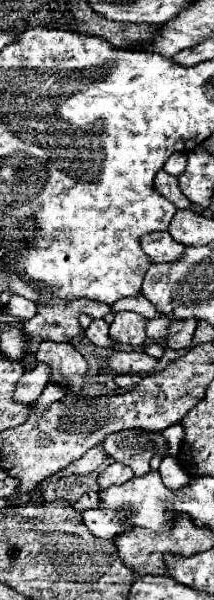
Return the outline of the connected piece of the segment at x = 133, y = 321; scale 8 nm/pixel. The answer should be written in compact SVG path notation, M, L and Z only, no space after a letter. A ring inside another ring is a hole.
M121 310L121 312L115 312L115 320L109 326L109 336L117 344L139 346L139 344L147 342L145 326L147 326L147 318L145 316Z

